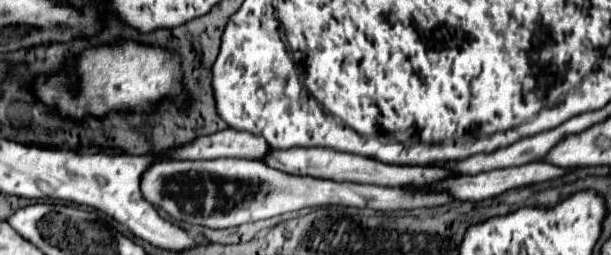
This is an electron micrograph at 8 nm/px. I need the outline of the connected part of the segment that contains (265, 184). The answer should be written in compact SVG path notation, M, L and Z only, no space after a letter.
M211 159L211 161L157 161L141 177L141 193L155 209L163 209L175 221L203 225L209 229L229 229L243 223L269 219L303 207L345 205L371 207L379 211L417 209L449 203L449 195L409 193L397 187L377 187L359 183L339 183L329 179L289 175L269 169L253 159Z

